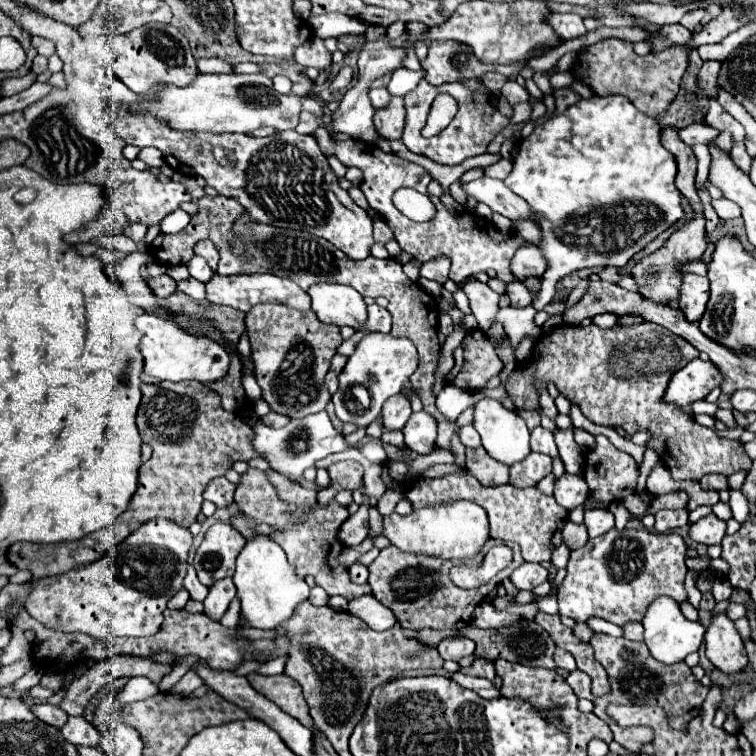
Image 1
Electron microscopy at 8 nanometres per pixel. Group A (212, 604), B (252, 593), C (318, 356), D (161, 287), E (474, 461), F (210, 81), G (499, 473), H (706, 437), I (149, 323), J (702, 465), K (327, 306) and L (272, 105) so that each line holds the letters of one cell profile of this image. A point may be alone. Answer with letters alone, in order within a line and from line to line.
A
B
C
D
E G
F L
H J
I
K

